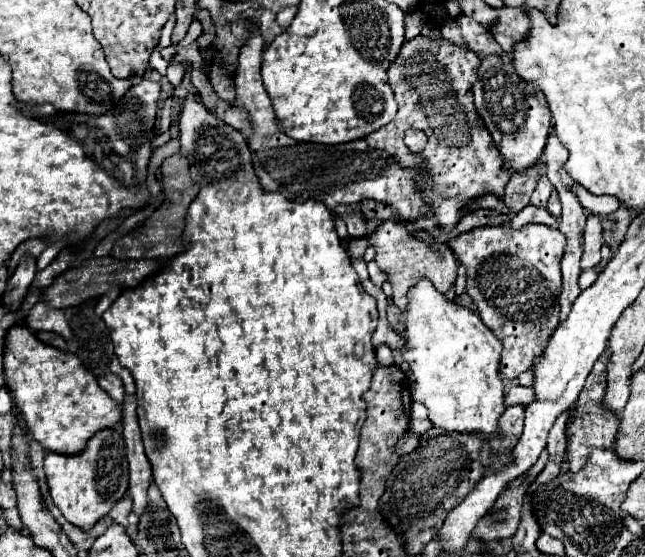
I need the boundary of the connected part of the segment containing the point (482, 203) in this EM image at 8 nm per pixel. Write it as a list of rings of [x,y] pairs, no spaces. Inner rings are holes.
[[[485,195],[485,199],[477,199],[477,203],[469,203],[469,209],[481,209],[481,207],[497,213],[509,213],[505,203],[499,199],[493,199],[493,195]]]

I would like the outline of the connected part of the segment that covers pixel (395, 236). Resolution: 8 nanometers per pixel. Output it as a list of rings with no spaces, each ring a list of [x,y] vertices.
[[[383,223],[375,235],[365,237],[369,243],[377,247],[375,261],[377,265],[387,271],[389,283],[393,285],[393,303],[403,311],[407,309],[407,291],[417,285],[421,279],[429,279],[439,293],[447,293],[455,281],[457,281],[457,259],[453,251],[445,243],[433,243],[429,245],[423,239],[411,237],[403,223]]]

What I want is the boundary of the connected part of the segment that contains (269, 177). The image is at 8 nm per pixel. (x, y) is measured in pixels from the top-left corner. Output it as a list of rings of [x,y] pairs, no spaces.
[[[253,27],[253,39],[245,43],[239,55],[239,69],[235,75],[237,99],[233,103],[235,107],[245,109],[253,129],[253,133],[245,139],[253,153],[251,163],[261,187],[265,191],[283,193],[291,201],[321,201],[329,211],[335,211],[337,205],[359,203],[363,199],[383,201],[399,211],[409,229],[421,227],[431,235],[439,235],[439,227],[435,227],[437,219],[431,207],[421,199],[421,191],[417,189],[417,181],[421,181],[421,175],[417,175],[417,171],[401,169],[397,159],[393,159],[385,151],[371,149],[363,139],[343,145],[299,143],[277,129],[271,99],[261,83],[261,53],[263,39],[261,35],[257,35],[257,27]]]

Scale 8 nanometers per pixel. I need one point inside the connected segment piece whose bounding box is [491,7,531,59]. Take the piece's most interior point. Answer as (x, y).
(513, 26)

